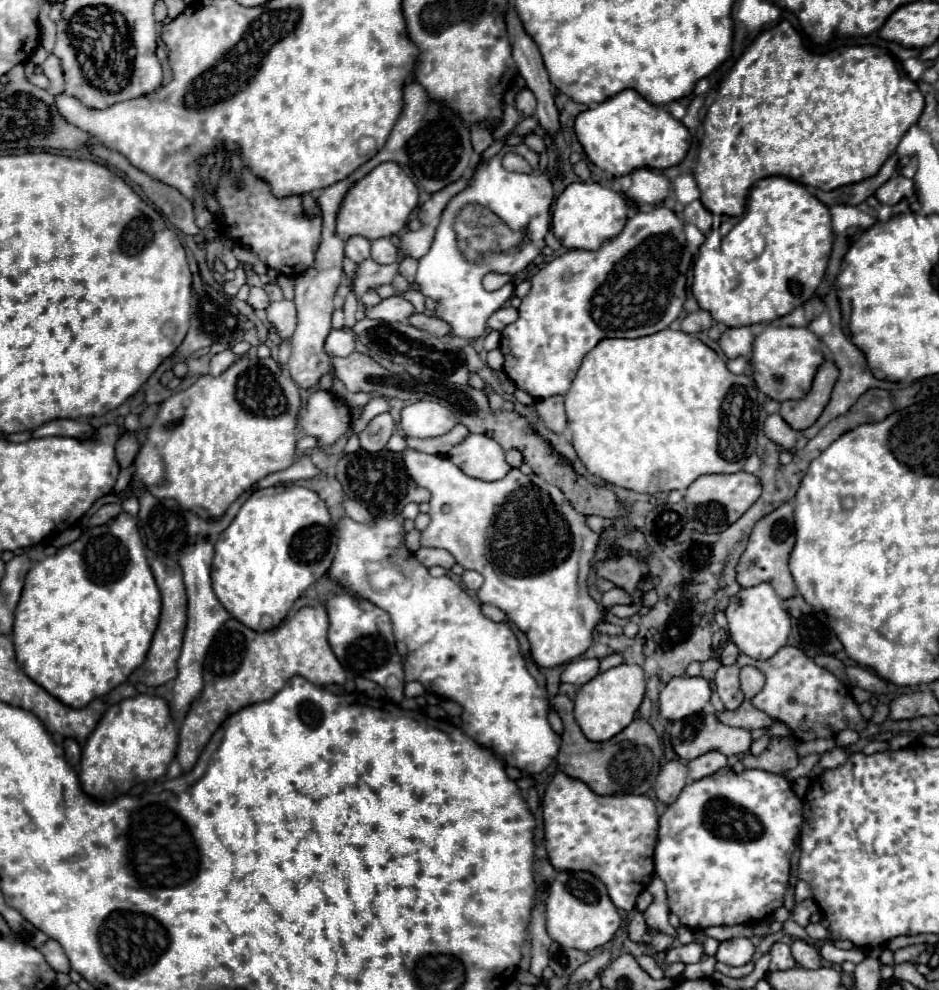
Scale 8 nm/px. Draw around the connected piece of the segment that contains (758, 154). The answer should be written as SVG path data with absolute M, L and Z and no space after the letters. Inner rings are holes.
M781 21L749 45L707 109L705 135L693 169L701 203L715 215L737 217L745 211L753 183L763 177L783 175L823 191L869 179L893 155L907 129L919 121L923 105L917 85L881 47L843 47L815 57L803 47L791 23Z

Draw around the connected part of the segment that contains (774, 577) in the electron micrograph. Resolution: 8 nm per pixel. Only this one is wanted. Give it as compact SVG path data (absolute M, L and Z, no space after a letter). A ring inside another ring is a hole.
M785 503L779 509L765 515L751 531L749 543L745 553L739 559L737 565L737 581L741 587L753 587L759 583L771 583L773 589L781 599L789 599L797 595L797 587L793 583L793 577L787 567L789 553L795 545L795 527L793 527L793 503Z

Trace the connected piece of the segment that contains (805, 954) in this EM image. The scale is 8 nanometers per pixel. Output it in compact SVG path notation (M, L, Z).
M793 941L791 945L791 953L795 957L795 961L805 967L805 969L819 969L821 967L821 953L817 947L805 943L805 941Z

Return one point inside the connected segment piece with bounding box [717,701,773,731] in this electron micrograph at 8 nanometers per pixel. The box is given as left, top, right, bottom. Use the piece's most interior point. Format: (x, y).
(748, 717)

